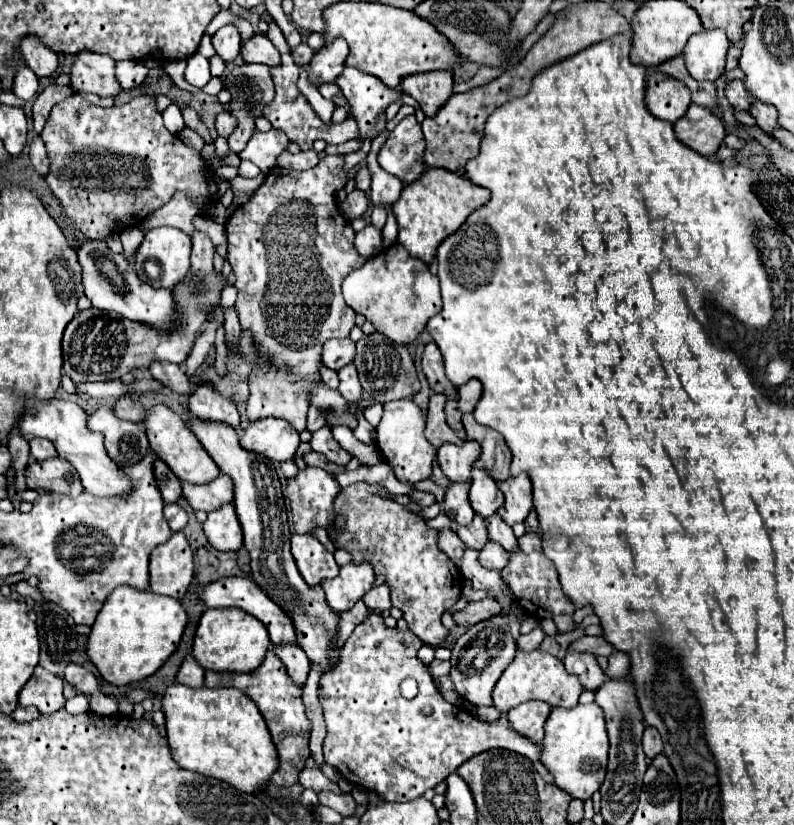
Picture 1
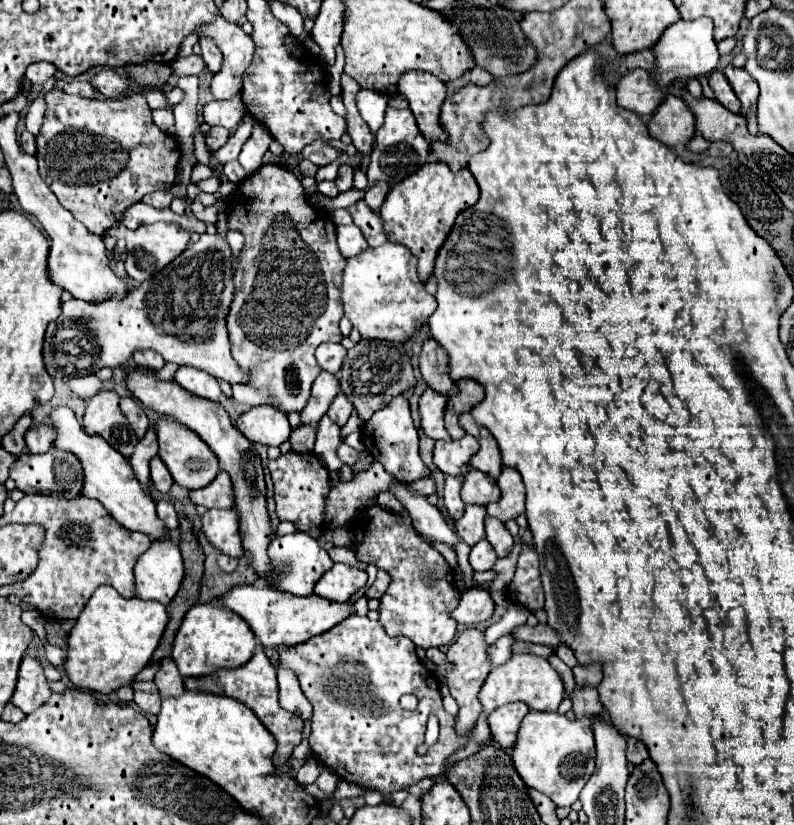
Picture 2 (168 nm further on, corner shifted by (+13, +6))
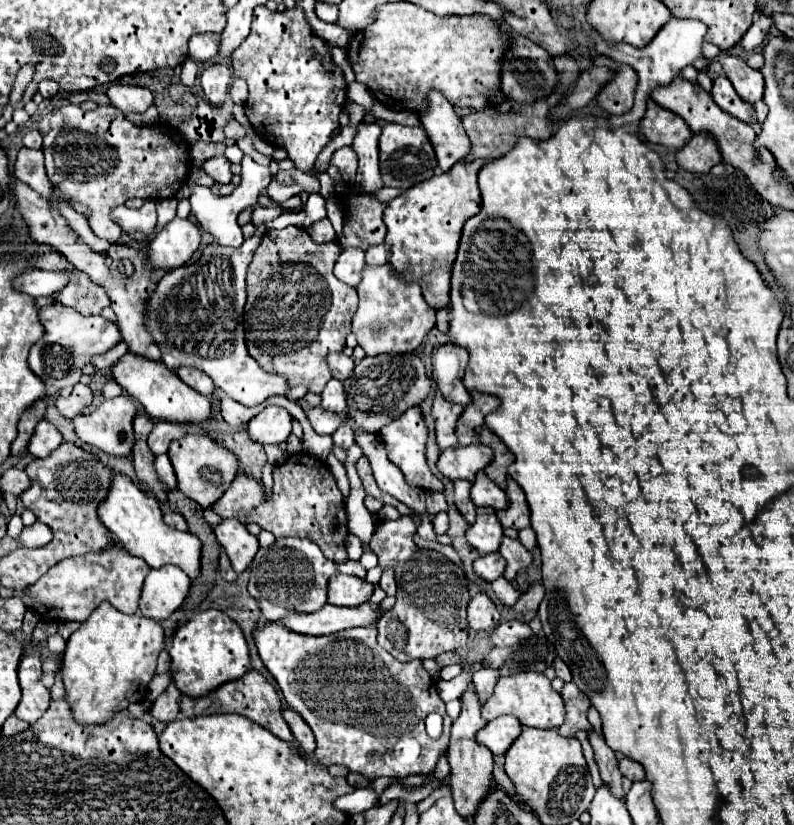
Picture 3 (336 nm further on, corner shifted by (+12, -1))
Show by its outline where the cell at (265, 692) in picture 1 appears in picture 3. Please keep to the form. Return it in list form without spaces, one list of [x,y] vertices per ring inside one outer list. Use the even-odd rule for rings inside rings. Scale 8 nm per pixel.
[[[248,671],[242,679],[224,683],[222,687],[218,687],[216,691],[212,691],[206,697],[200,697],[200,699],[192,699],[192,697],[184,695],[182,703],[180,703],[180,713],[184,717],[200,717],[200,715],[216,715],[216,713],[238,713],[238,715],[248,717],[250,721],[258,723],[260,727],[268,729],[270,733],[274,733],[282,741],[294,741],[294,737],[290,733],[290,727],[282,717],[282,703],[280,703],[280,697],[278,697],[276,689],[258,671]]]

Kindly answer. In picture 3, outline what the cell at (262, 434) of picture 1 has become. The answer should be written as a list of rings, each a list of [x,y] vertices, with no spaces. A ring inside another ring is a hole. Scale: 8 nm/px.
[[[268,405],[248,423],[248,431],[262,445],[280,445],[292,433],[292,415],[284,407]]]

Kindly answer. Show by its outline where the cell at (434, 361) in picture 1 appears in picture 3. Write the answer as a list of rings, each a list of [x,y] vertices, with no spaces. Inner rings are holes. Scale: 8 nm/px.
[[[442,345],[432,351],[432,377],[442,395],[460,405],[470,403],[470,393],[462,383],[468,365],[468,351],[460,345]]]

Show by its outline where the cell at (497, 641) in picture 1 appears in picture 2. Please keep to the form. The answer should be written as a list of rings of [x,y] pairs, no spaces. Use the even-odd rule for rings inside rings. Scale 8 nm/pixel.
[[[467,628],[463,630],[453,644],[449,644],[449,650],[445,652],[447,656],[447,664],[443,666],[437,666],[435,674],[439,680],[445,680],[445,684],[449,686],[451,690],[451,696],[455,698],[455,702],[459,704],[459,714],[457,714],[457,732],[471,732],[475,722],[477,722],[477,716],[481,714],[481,704],[479,704],[479,688],[481,684],[485,682],[487,674],[491,672],[491,660],[487,660],[487,648],[489,644],[485,642],[485,634],[477,628]]]

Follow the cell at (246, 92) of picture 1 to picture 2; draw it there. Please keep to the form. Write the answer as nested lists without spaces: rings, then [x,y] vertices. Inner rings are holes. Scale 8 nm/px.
[[[211,128],[209,134],[205,136],[205,142],[207,142],[209,150],[217,150],[217,148],[221,148],[227,142],[227,138],[229,138],[229,130],[225,130],[225,128]]]

